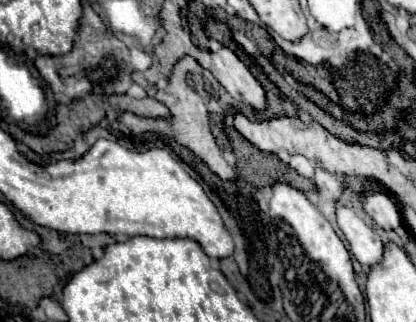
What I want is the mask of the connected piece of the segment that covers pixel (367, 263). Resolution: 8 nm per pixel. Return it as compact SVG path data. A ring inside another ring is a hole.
M338 204L338 226L350 242L352 254L362 264L364 272L380 264L384 254L384 242L352 208Z

